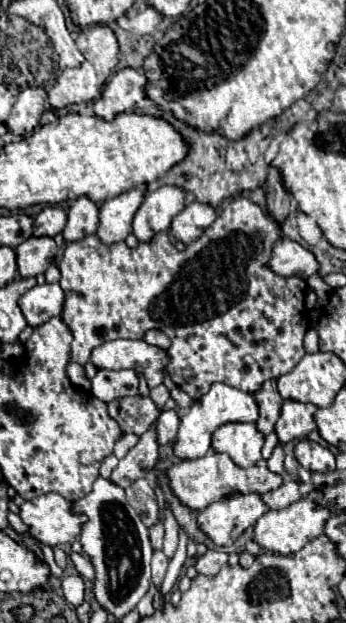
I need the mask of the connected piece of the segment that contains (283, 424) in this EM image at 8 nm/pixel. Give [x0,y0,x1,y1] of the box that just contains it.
[276,400,318,444]

